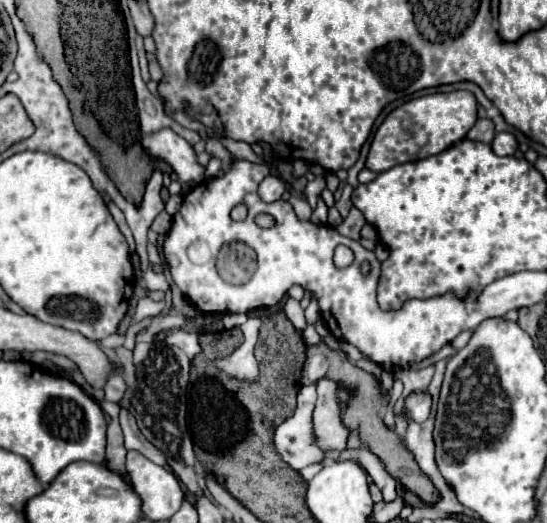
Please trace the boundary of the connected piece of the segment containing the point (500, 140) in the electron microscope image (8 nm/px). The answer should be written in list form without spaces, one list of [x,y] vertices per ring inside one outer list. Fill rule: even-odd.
[[[497,133],[491,141],[491,149],[495,155],[513,155],[517,149],[517,141],[511,133]]]

